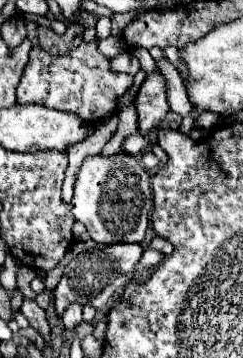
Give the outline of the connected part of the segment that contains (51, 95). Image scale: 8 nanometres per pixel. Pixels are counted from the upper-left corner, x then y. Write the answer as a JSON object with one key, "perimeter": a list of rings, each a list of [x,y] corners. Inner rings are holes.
{"perimeter":[[[95,37],[93,41],[83,41],[77,49],[55,57],[35,45],[31,49],[29,65],[25,67],[21,83],[17,87],[17,103],[35,103],[49,109],[73,113],[91,125],[103,121],[107,115],[113,115],[117,111],[119,99],[133,85],[133,75],[111,71],[111,59],[97,53],[97,43],[99,39]]]}

